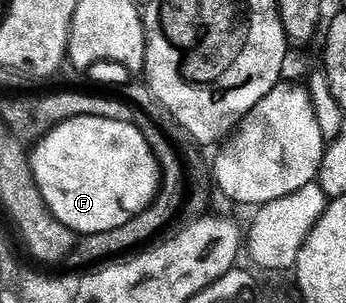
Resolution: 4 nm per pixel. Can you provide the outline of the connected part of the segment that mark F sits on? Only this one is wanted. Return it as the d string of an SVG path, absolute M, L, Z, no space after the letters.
M81 116L55 125L37 141L29 153L31 173L50 213L64 226L83 237L116 230L136 214L149 207L158 192L158 160L152 154L142 131L128 122L112 118Z

